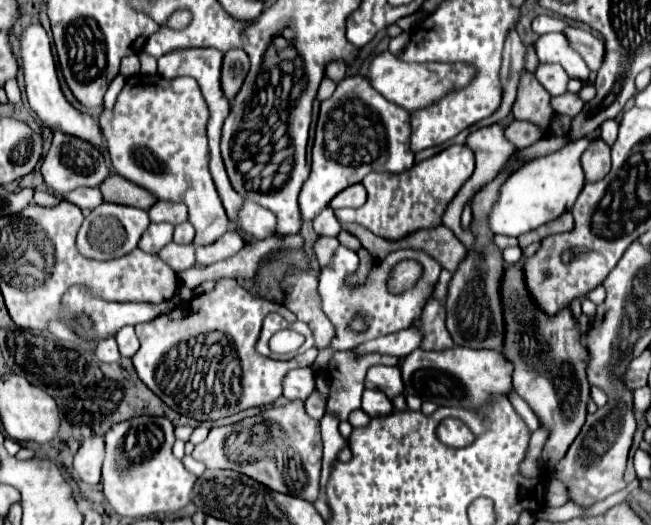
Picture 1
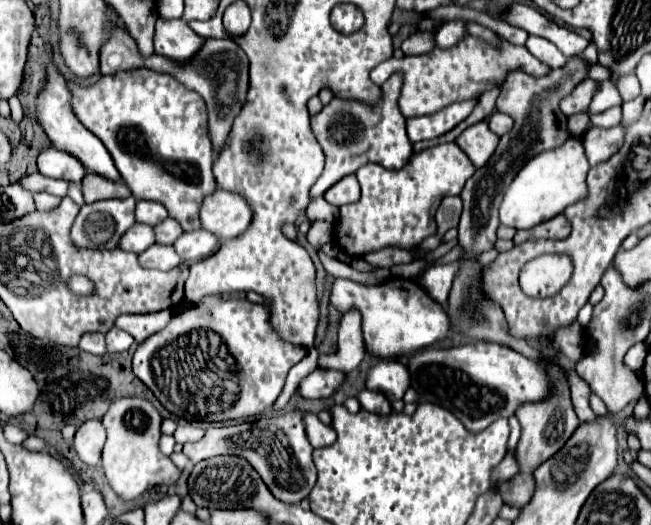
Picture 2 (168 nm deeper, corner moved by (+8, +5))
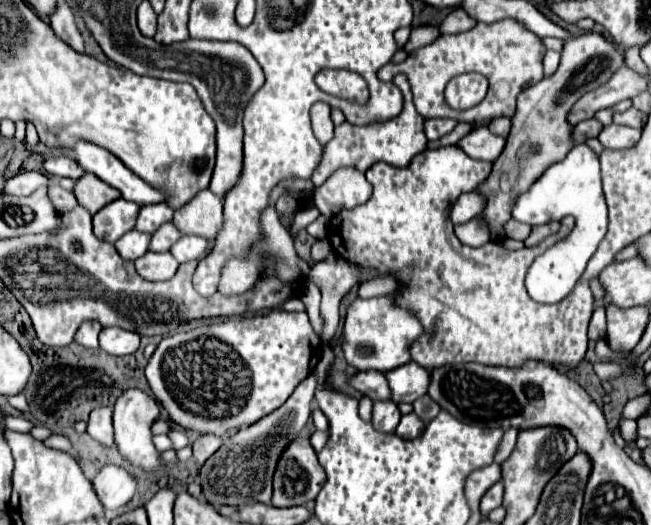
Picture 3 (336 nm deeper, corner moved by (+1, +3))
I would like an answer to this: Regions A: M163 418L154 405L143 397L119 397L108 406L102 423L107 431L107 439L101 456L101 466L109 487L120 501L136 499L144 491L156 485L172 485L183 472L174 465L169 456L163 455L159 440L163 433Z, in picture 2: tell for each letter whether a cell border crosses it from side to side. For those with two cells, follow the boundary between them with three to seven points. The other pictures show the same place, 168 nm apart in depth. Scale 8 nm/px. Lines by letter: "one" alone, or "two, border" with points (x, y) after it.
A: one

